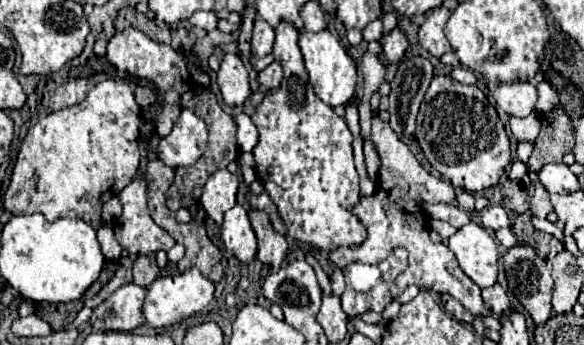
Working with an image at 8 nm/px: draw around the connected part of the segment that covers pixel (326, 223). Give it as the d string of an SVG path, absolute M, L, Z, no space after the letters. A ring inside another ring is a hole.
M281 20L275 28L275 46L273 54L275 60L283 66L285 78L275 94L265 96L265 100L257 106L255 114L251 116L253 124L259 130L259 144L253 150L255 162L257 162L257 178L263 182L265 192L271 196L271 200L277 204L279 214L283 216L289 234L301 242L309 244L321 250L333 250L335 246L357 246L365 238L365 230L361 222L349 212L353 204L359 202L359 174L353 164L353 136L347 128L345 118L337 116L331 106L323 104L319 98L311 98L313 94L307 80L307 70L303 66L303 56L297 44L297 28Z

